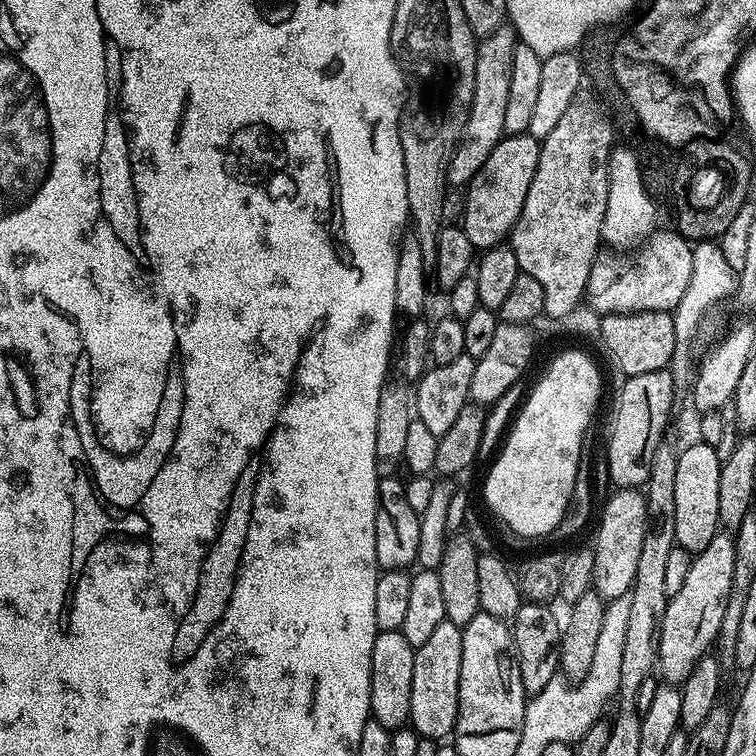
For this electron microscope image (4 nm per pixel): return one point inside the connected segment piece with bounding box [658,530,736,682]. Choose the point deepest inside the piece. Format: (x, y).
(692, 620)

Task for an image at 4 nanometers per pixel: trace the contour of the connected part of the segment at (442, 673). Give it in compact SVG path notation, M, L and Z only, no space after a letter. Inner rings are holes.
M445 618L432 631L429 640L416 649L414 686L410 690L410 724L415 728L417 736L440 742L455 733L458 718L458 678L461 674L462 628Z

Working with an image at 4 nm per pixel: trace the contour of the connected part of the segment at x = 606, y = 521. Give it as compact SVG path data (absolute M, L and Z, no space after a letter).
M616 488L604 504L600 529L594 543L592 588L605 602L629 595L638 574L638 557L642 555L642 538L646 538L647 499L640 488Z

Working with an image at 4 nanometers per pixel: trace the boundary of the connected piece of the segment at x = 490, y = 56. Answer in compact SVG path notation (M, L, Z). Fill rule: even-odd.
M499 28L492 36L485 36L476 45L476 69L474 70L474 98L470 106L470 118L460 136L456 151L448 160L447 183L467 186L482 170L482 162L490 158L490 150L498 146L506 133L506 98L510 98L510 66L514 66L514 50L518 43L515 28Z

